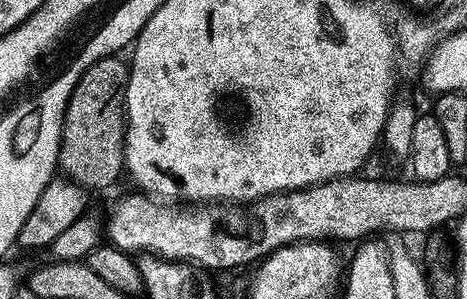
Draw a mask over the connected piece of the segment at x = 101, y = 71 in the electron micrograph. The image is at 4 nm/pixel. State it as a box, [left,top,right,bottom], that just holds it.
[59,55,128,190]

